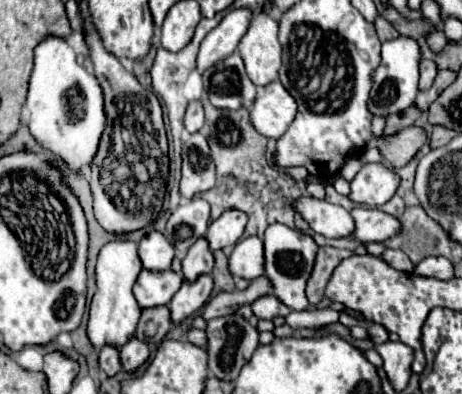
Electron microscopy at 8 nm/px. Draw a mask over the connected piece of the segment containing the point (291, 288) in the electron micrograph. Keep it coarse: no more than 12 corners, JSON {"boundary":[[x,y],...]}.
{"boundary":[[285,224],[265,230],[265,274],[291,310],[307,310],[317,244]]}

